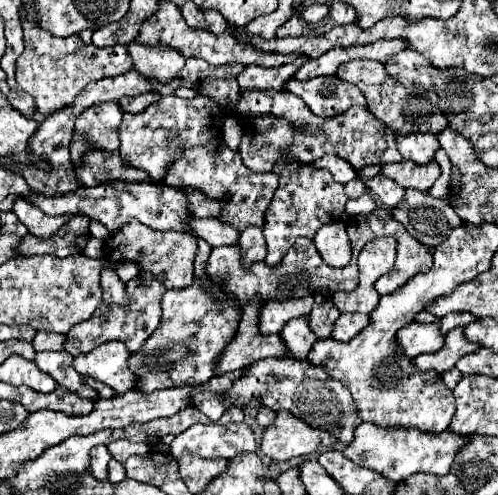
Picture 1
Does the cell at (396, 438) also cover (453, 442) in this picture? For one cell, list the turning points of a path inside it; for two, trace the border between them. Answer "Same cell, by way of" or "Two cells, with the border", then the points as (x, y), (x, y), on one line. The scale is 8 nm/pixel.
Same cell, by way of (424, 450)

